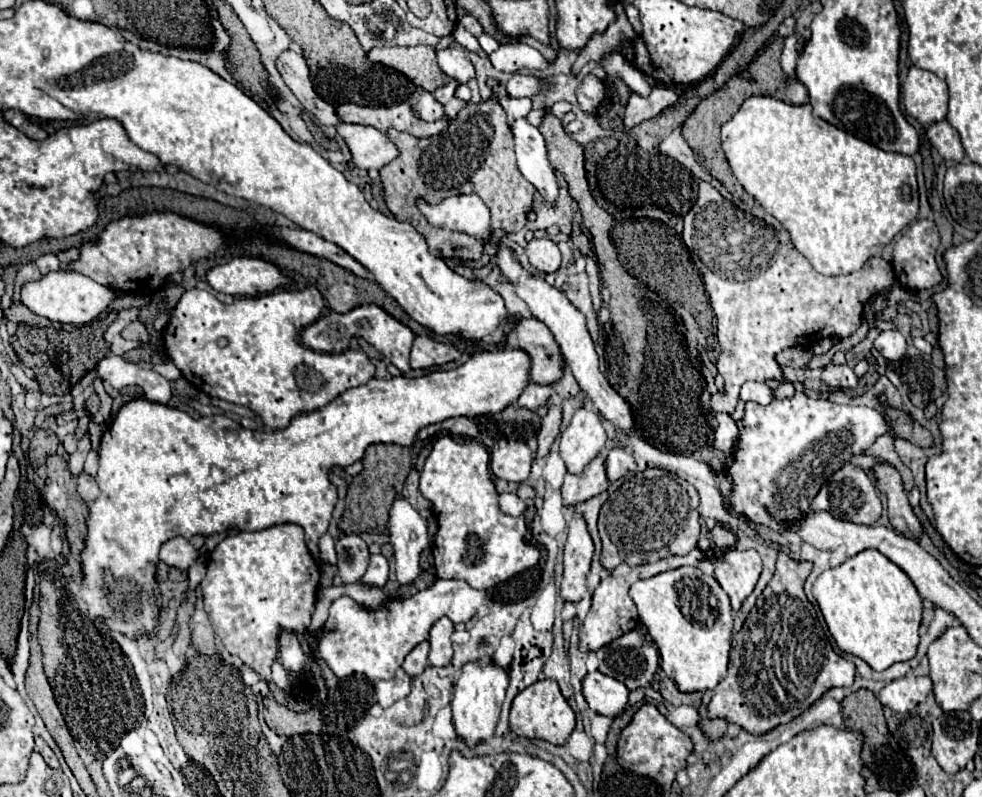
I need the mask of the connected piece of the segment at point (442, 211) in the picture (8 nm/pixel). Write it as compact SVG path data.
M475 193L451 195L435 205L423 199L417 199L417 209L435 227L461 231L475 239L483 239L485 243L491 243L493 239L489 207Z

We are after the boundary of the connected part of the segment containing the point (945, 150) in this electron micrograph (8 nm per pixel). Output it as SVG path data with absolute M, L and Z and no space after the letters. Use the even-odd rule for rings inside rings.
M947 121L931 123L927 127L927 139L939 151L939 155L943 155L945 159L963 161L965 151L961 147L961 139L959 139L957 131Z

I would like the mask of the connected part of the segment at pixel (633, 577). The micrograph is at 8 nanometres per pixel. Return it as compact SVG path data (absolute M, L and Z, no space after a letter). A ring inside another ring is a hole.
M693 549L691 553L683 555L683 557L667 557L667 559L661 559L657 563L645 563L645 565L639 565L639 567L631 567L625 565L625 563L619 563L611 573L603 575L601 577L601 583L599 587L595 589L593 593L593 605L581 625L581 633L579 633L579 649L581 651L597 651L601 649L603 645L611 643L613 639L633 631L639 623L639 615L637 615L637 607L633 603L633 599L629 597L629 587L637 581L637 579L645 579L645 577L653 577L657 573L663 573L663 571L671 571L671 569L677 569L677 567L683 567L683 565L695 565L695 567L701 567L707 575L713 575L713 563L703 555L703 551L699 549Z

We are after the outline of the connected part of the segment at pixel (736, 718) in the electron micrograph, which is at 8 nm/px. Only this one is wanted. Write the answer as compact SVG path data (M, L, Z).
M779 551L775 575L767 583L761 597L757 599L757 613L753 613L753 619L747 619L747 623L739 629L739 633L733 635L733 649L731 649L727 677L713 689L713 697L707 705L709 719L725 719L727 723L735 723L743 727L751 735L763 735L775 729L777 725L789 723L795 717L799 717L829 689L853 685L855 679L853 661L847 661L833 651L817 619L815 607L807 601L803 593L803 583L811 573L811 569L813 563L795 561L783 551Z

